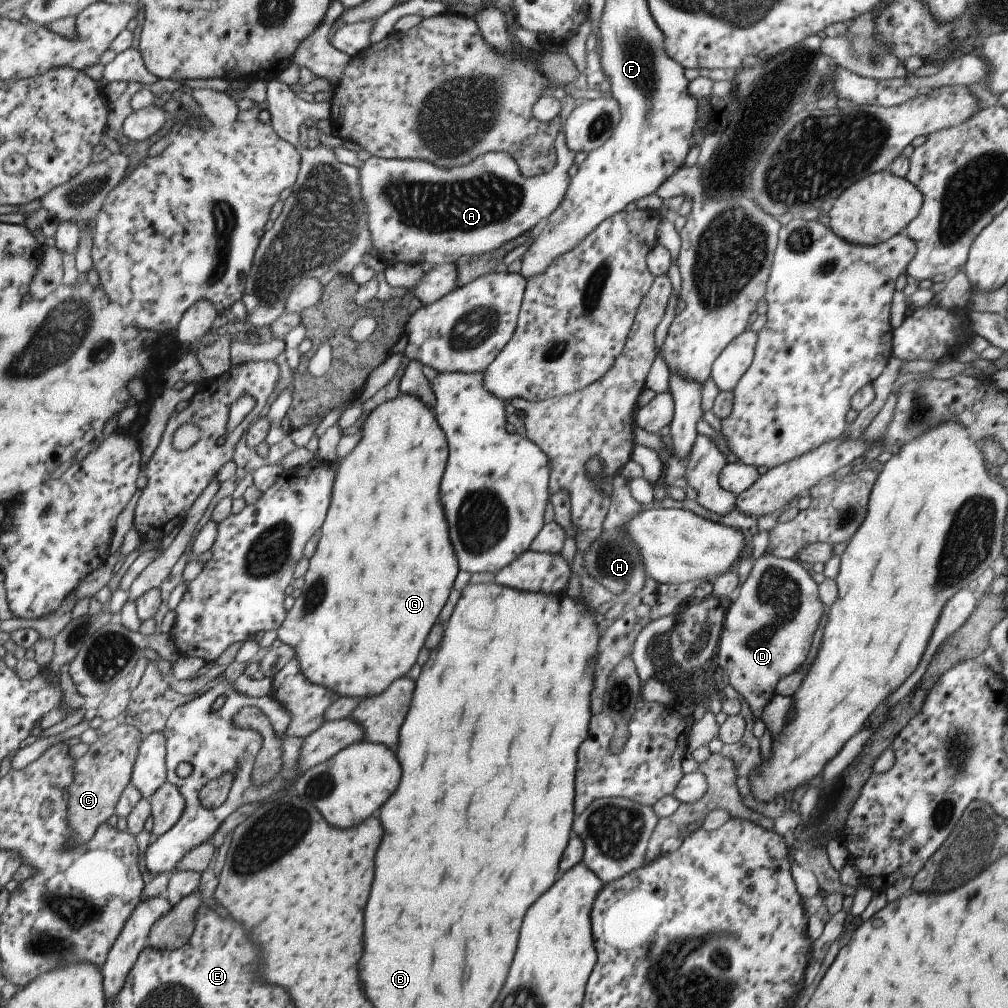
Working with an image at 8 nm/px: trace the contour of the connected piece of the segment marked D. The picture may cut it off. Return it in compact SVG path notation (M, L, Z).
M765 552L753 561L753 565L748 580L738 590L738 598L727 608L715 659L728 674L732 688L745 697L754 717L760 718L766 705L776 695L776 686L781 678L794 674L806 662L826 607L820 600L819 588L812 575L798 561L776 558Z

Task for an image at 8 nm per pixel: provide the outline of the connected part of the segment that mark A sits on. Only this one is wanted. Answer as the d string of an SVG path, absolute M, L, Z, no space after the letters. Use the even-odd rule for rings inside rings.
M562 132L556 136L555 143L558 147L557 164L550 172L532 177L523 176L517 161L508 153L501 151L482 154L482 156L478 156L476 160L472 160L470 164L464 164L464 166L458 166L458 168L452 168L452 170L435 166L424 160L420 162L420 160L416 159L388 160L372 156L368 160L361 162L360 166L358 166L360 196L362 196L362 200L366 203L366 222L369 224L369 237L370 240L372 240L374 250L378 252L378 256L380 256L388 267L400 262L419 265L422 262L427 262L433 266L440 264L456 264L462 256L481 256L488 254L488 252L497 251L506 242L510 242L510 240L514 240L514 238L518 238L518 236L522 236L522 234L526 234L528 231L536 231L550 217L550 214L559 208L561 200L564 200L564 196L566 196L566 192L571 182L568 171L570 170L570 167L574 165L576 153L568 148L566 138Z

